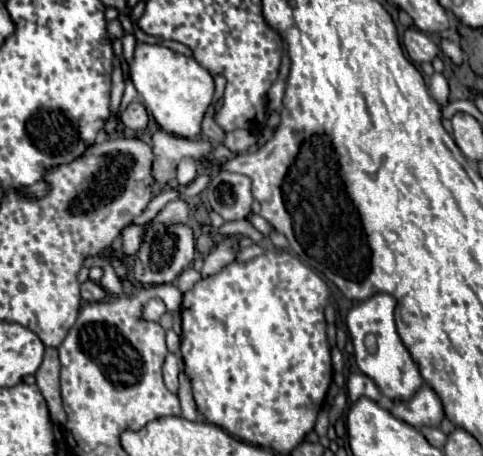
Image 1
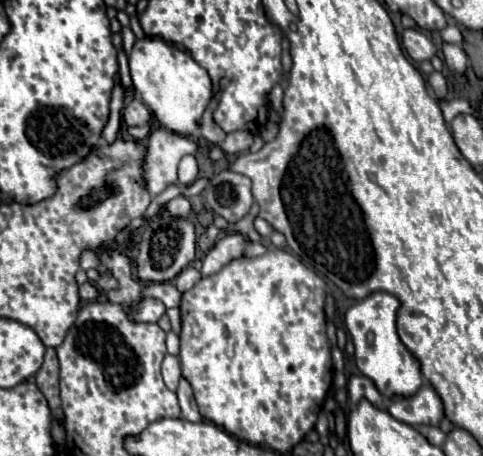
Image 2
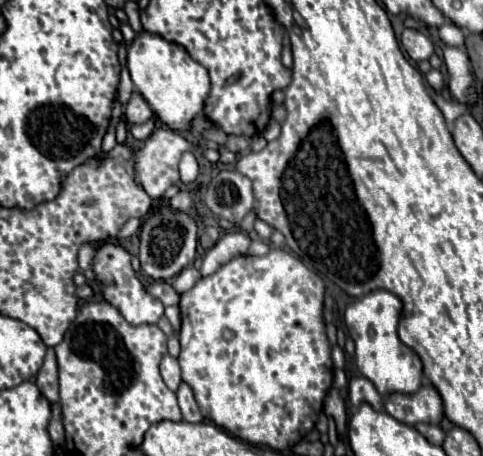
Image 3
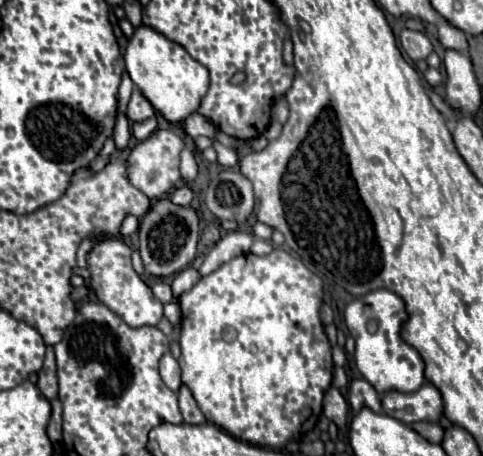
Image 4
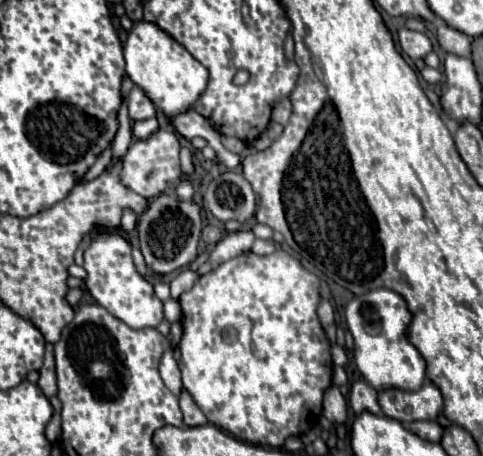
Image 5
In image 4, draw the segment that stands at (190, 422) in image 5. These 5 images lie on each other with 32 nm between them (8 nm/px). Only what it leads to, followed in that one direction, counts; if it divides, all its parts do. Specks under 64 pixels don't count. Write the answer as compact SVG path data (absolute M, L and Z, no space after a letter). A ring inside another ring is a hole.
M184 384L178 390L178 402L180 402L180 410L182 410L182 416L184 416L184 422L188 422L188 424L204 424L206 422L206 418L202 416L200 408L198 408L192 392L190 392L190 388L184 386Z

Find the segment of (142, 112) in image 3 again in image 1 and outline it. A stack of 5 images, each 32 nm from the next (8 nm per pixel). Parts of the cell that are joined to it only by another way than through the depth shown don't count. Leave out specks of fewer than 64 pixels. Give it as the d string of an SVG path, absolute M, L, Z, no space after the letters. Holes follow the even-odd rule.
M132 102L124 112L120 112L120 122L130 130L144 130L148 122L148 112L142 102Z

